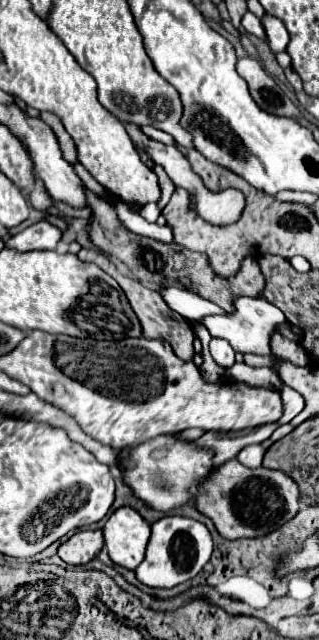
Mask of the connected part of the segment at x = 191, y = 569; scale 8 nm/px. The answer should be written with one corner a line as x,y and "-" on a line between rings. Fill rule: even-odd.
166,516
152,524
152,536
148,542
146,558
136,568
136,578
144,586
168,590
198,576
204,564
210,560
210,556
212,556
212,538
204,524
184,516

